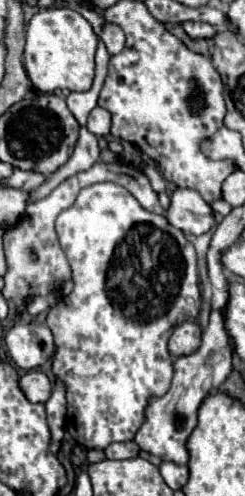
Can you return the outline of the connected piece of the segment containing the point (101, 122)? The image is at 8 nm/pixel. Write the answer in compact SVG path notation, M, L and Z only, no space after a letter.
M95 108L91 114L89 114L89 120L87 120L87 130L93 132L95 136L109 136L109 130L111 130L111 114L103 108Z

